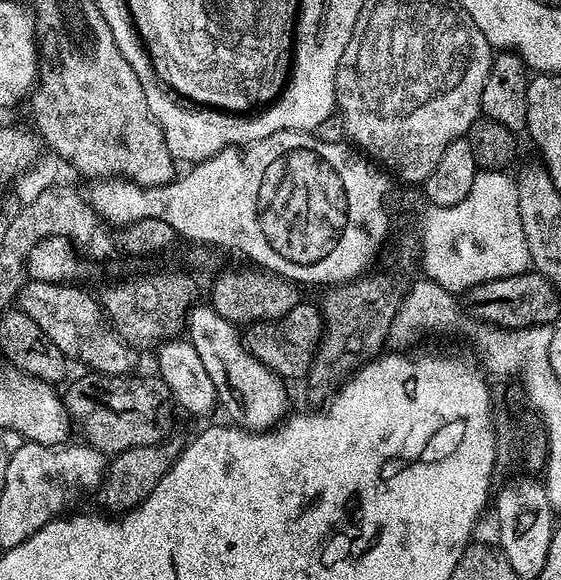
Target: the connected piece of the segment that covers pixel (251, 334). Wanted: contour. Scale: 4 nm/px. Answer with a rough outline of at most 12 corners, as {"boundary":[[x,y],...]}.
{"boundary":[[320,306],[259,321],[245,344],[280,377],[303,379],[323,337]]}

